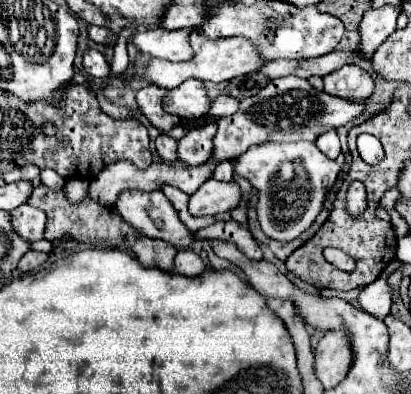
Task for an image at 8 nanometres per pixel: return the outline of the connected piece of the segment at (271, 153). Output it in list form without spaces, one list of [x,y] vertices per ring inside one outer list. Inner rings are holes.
[[[297,141],[297,143],[261,143],[259,147],[251,147],[243,155],[239,155],[239,159],[235,159],[235,173],[239,177],[249,179],[249,183],[259,191],[257,215],[259,215],[261,229],[265,231],[265,235],[269,235],[269,237],[273,237],[277,241],[291,241],[291,239],[299,237],[315,221],[315,217],[321,211],[325,193],[335,183],[339,171],[341,171],[341,167],[335,161],[327,159],[315,147],[315,143],[309,143],[309,141]],[[287,163],[291,163],[295,171],[301,171],[303,177],[297,177],[297,173],[295,173],[293,179],[291,179],[291,183],[299,185],[299,187],[287,191],[285,199],[275,201],[275,193],[279,191],[277,183],[281,181],[279,171]],[[303,179],[307,179],[307,185],[301,185]]]

